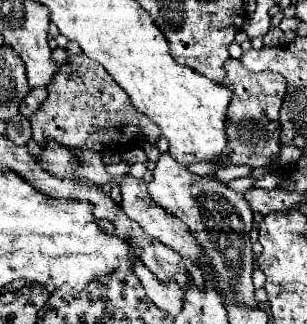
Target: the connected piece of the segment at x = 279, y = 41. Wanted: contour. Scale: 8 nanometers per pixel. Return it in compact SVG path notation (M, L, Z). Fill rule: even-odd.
M275 27L275 29L271 29L271 31L263 37L263 43L265 43L265 45L275 45L275 47L285 45L285 43L287 43L287 41L285 41L285 33L283 33L279 27Z

